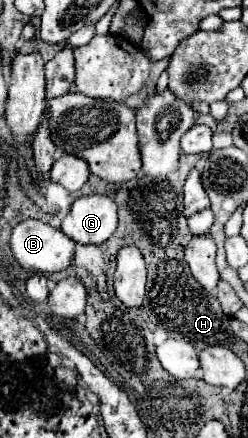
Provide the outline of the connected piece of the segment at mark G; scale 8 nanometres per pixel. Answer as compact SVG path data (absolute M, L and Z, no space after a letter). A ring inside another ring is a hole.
M81 196L61 222L63 234L79 244L103 244L117 228L117 206L109 196Z

